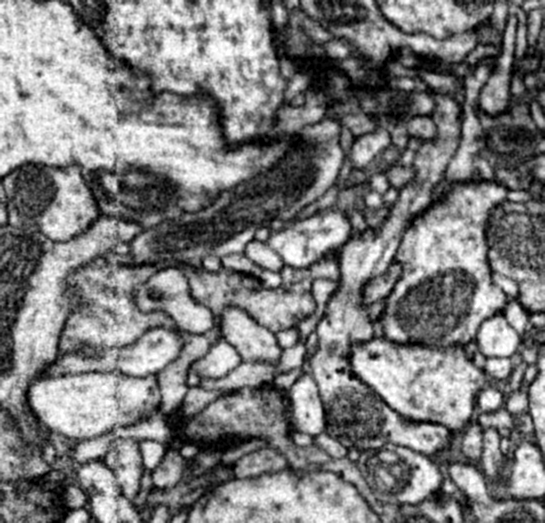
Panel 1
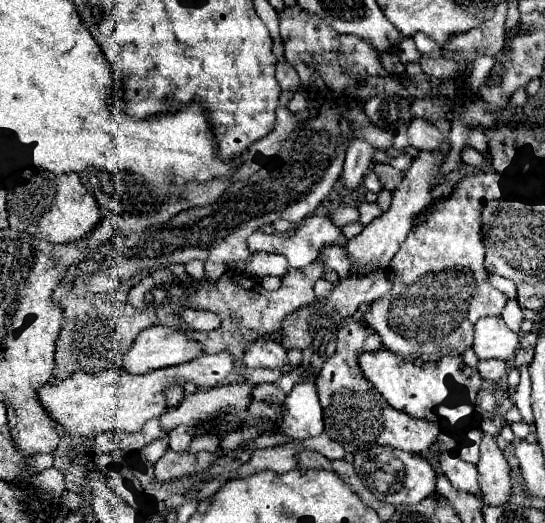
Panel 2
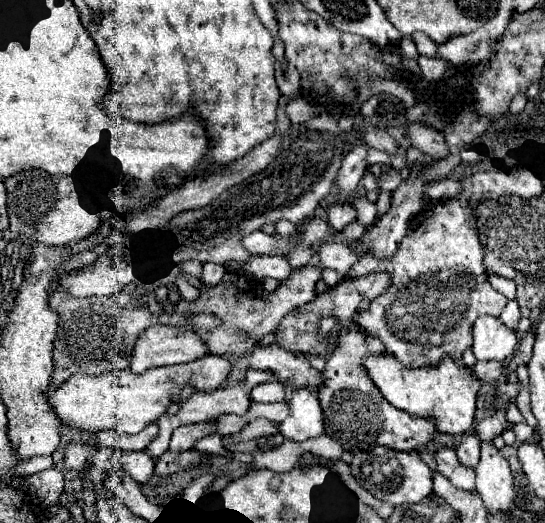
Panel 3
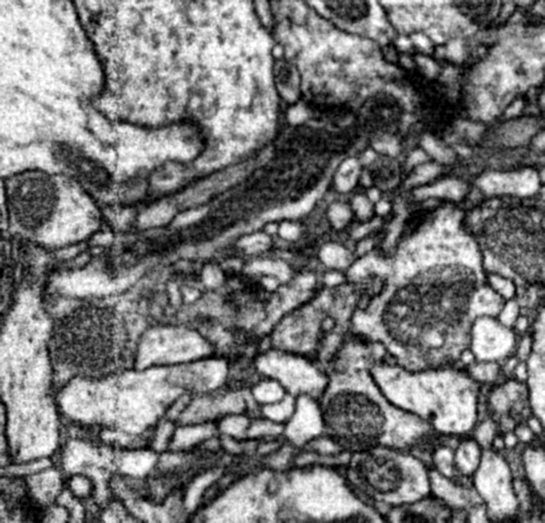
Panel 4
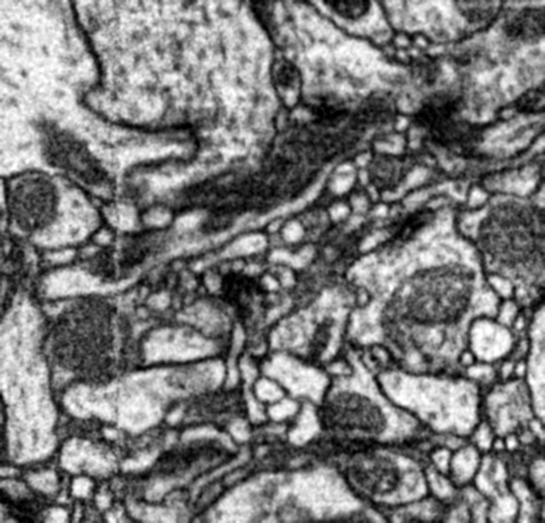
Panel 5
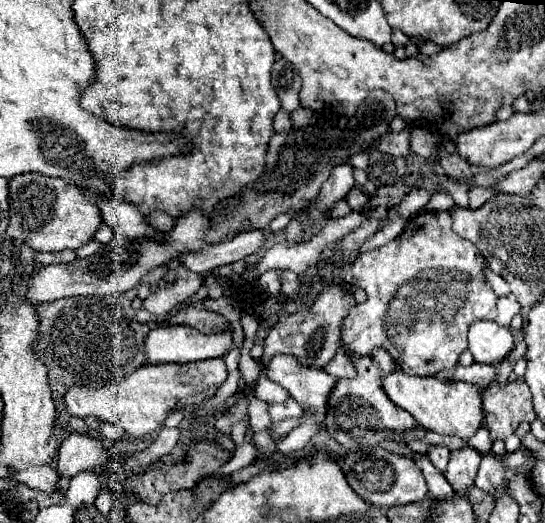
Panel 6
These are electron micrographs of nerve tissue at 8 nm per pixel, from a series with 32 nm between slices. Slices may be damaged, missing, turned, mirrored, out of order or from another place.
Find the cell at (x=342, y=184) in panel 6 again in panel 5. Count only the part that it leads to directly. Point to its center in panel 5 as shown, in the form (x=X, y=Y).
(x=344, y=181)

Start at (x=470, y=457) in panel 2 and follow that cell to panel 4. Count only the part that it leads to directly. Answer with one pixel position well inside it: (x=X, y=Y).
(x=468, y=455)

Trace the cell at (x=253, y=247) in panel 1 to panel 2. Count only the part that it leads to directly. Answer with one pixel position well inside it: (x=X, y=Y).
(x=265, y=264)

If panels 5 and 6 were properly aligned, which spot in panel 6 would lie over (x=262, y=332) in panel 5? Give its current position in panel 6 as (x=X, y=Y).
(x=262, y=332)

